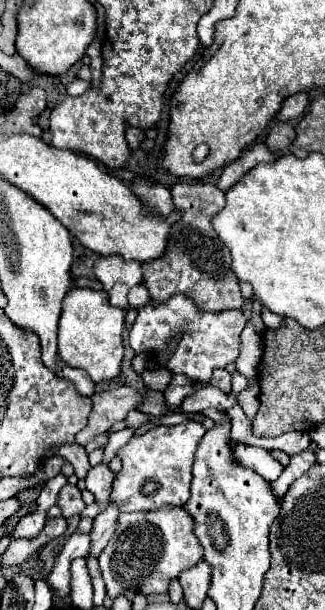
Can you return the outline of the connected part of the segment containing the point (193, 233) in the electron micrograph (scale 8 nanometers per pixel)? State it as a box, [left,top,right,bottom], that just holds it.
[141,183,243,313]

